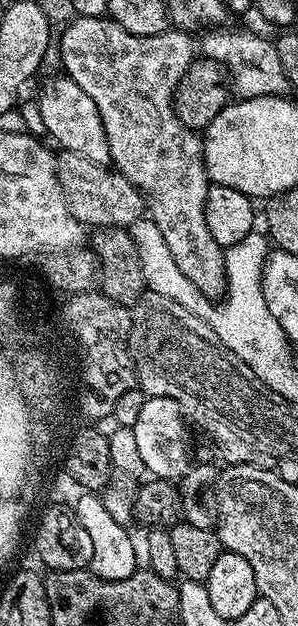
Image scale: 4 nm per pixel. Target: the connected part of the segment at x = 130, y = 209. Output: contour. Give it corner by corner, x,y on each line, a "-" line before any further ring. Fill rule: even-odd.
65,149
58,151
55,159
55,171
73,216
78,222
82,222
84,227
128,228
135,221
144,217
145,196
124,174
107,166
93,164
93,160
85,160
85,156
77,156

